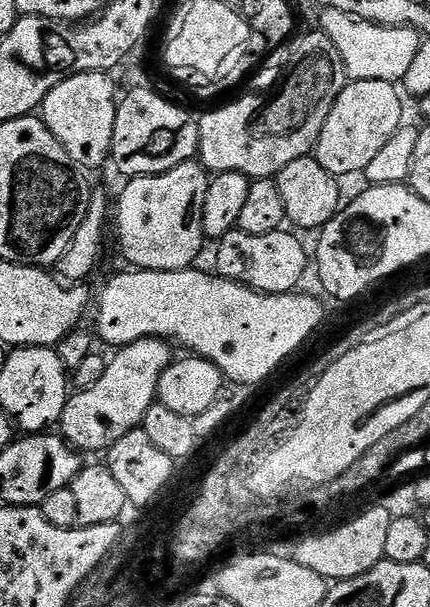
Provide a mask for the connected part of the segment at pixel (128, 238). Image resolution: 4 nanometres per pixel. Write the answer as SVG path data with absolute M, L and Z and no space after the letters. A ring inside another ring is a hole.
M200 160L183 162L171 171L158 177L135 177L124 182L125 190L121 198L115 201L115 225L117 221L117 241L121 244L121 253L130 261L130 266L138 270L179 271L190 268L201 253L201 244L207 241L203 231L203 203L211 177Z

